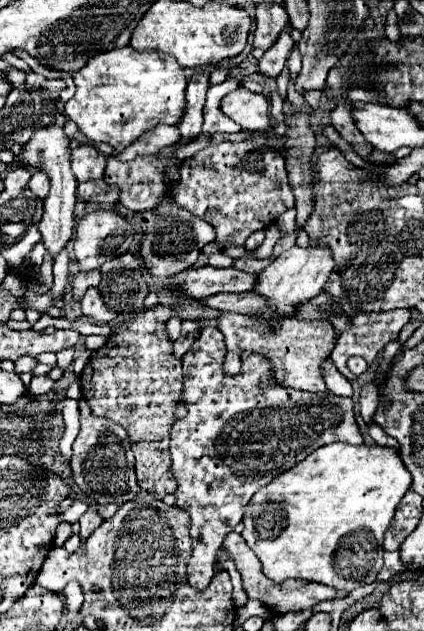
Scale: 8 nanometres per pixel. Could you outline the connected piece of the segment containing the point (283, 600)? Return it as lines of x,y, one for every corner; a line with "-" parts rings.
229,533
225,537
225,543
223,543
223,549
227,549
233,557
235,557
235,565
243,577
243,589
247,591
249,599
259,599
261,603
265,603
271,611
283,615
283,613
297,613
297,611
303,611
303,609
309,609
321,601
327,601
327,599
335,599
337,597
337,591
331,589
331,587
325,587
325,585
319,585
319,583
309,583
309,581
285,581
283,585
273,585
267,577
263,577
263,571
261,571
261,565
259,565
259,559
251,553
251,549
247,549
247,543
243,541
243,537
239,533

